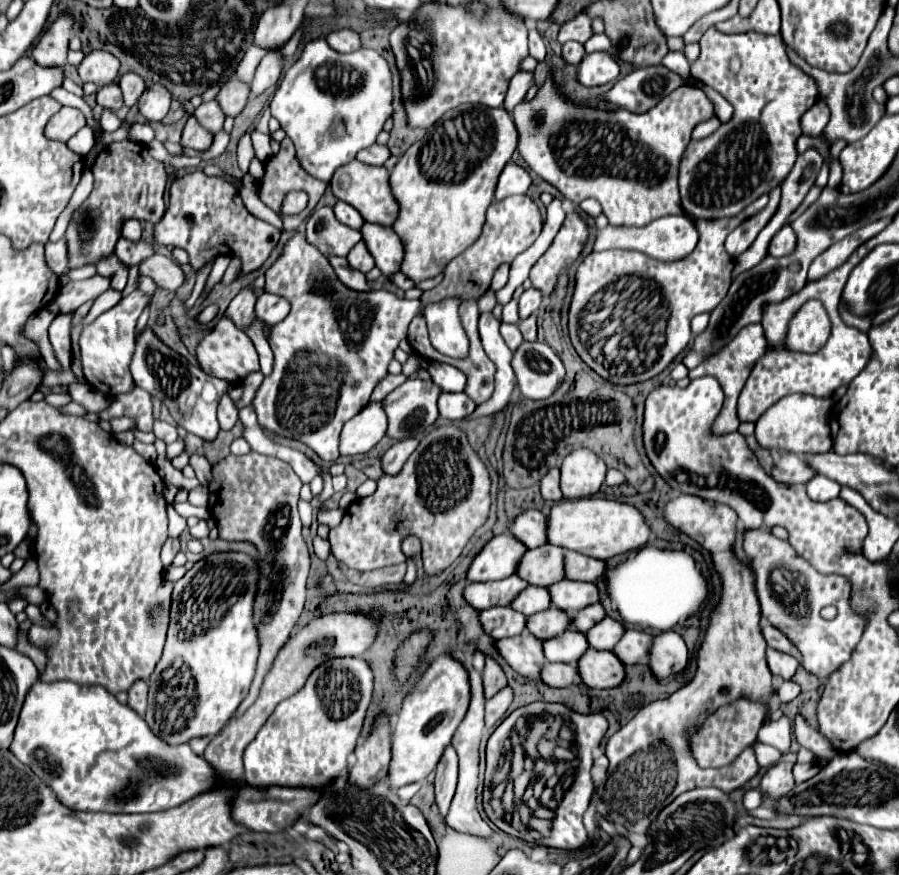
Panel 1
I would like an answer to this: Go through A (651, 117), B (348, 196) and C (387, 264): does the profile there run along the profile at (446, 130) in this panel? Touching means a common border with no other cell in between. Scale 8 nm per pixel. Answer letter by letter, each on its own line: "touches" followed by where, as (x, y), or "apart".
A: touches (516, 129)
B: touches (394, 198)
C: touches (402, 246)

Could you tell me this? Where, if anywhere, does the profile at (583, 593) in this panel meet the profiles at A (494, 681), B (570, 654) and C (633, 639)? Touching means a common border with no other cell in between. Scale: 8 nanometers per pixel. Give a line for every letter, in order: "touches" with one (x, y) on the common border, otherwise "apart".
A: apart
B: apart
C: apart

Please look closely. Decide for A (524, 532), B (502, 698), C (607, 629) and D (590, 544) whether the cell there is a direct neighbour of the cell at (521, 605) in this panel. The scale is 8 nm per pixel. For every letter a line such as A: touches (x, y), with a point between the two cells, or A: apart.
A: apart
B: apart
C: apart
D: apart

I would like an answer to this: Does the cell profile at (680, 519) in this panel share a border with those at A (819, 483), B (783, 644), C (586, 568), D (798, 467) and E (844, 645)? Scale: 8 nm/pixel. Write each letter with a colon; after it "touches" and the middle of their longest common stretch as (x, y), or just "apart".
A: apart
B: touches (762, 634)
C: apart
D: apart
E: touches (755, 590)

